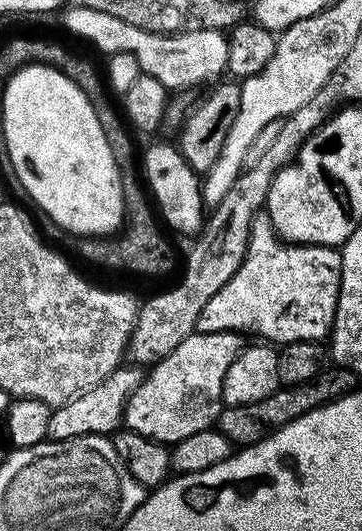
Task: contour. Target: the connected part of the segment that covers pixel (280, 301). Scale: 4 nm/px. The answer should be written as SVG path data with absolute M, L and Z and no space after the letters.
M259 214L254 218L251 226L251 238L247 246L247 254L243 258L243 264L239 266L239 270L235 270L235 276L231 278L231 282L227 282L227 286L223 286L223 290L219 290L219 294L215 294L215 298L211 298L211 302L207 302L207 306L203 306L203 314L199 314L199 322L197 323L198 332L235 332L238 334L246 334L250 332L253 338L260 337L262 341L272 342L274 345L290 344L291 342L325 342L330 339L333 323L335 322L335 310L337 309L337 299L339 298L339 286L341 285L341 254L336 247L326 246L324 244L291 244L281 239L273 229L268 215Z

